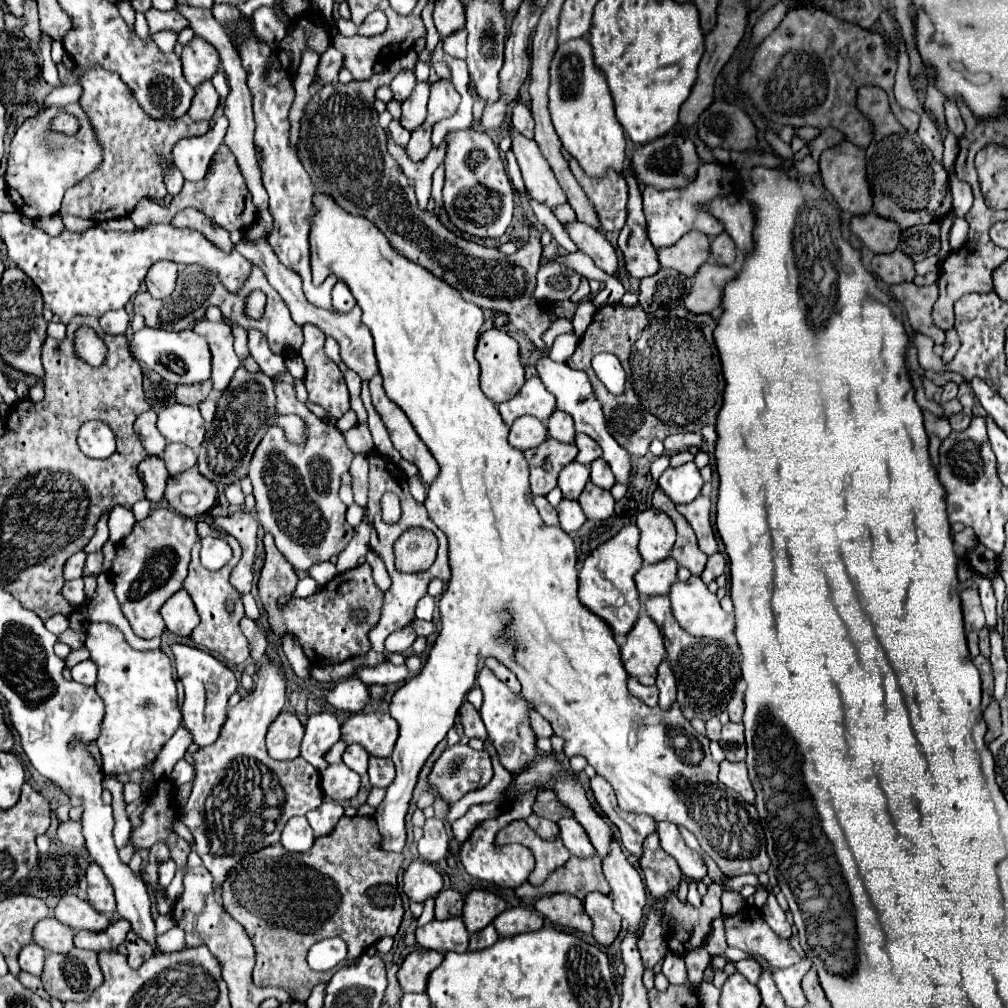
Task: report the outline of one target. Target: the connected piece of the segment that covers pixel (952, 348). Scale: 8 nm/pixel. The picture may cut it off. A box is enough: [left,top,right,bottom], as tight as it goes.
[942,330,960,364]

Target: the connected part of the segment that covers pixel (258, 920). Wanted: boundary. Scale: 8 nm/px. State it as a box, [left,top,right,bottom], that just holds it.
[222,816,404,1002]

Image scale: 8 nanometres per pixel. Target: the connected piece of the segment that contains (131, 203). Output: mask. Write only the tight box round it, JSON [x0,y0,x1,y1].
[60,68,210,222]

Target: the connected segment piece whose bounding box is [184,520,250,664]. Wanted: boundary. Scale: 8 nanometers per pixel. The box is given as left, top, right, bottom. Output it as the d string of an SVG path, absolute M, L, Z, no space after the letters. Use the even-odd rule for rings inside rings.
M198 520L198 522L196 522L196 528L198 528L198 536L200 536L200 538L204 538L204 536L224 538L224 540L232 546L234 556L232 556L232 560L230 560L224 568L220 568L218 572L210 572L210 570L206 570L206 568L200 564L200 558L198 558L200 542L194 544L194 548L192 548L192 562L190 562L190 568L188 568L188 576L186 576L186 580L184 580L184 588L186 588L188 594L192 596L192 600L194 600L194 604L196 604L196 610L198 610L198 614L200 614L200 624L192 630L192 640L196 642L198 648L206 648L206 650L210 650L210 652L222 654L230 664L242 664L242 662L248 660L250 648L248 648L248 640L246 640L246 636L242 634L240 624L238 624L238 622L242 620L242 616L244 616L240 592L230 584L230 572L232 572L232 568L238 564L238 560L240 560L240 556L242 556L240 544L238 544L238 540L236 540L234 536L230 536L230 534L224 532L224 530L218 530L218 528L210 526L206 520ZM228 600L234 602L234 610L232 610L232 612L228 612L228 608L226 608L226 602L228 602Z

